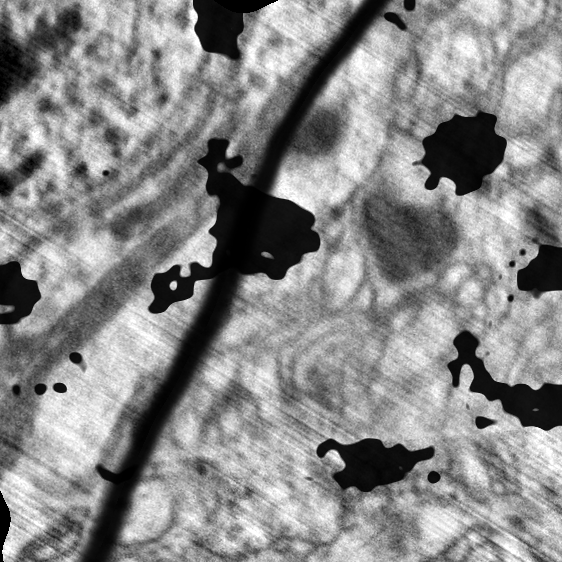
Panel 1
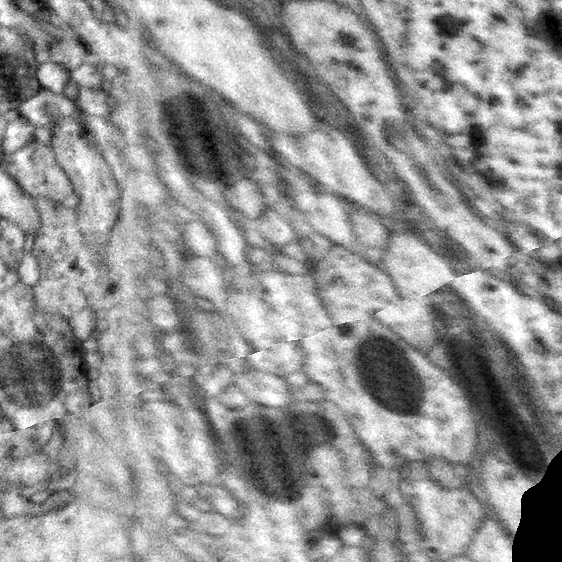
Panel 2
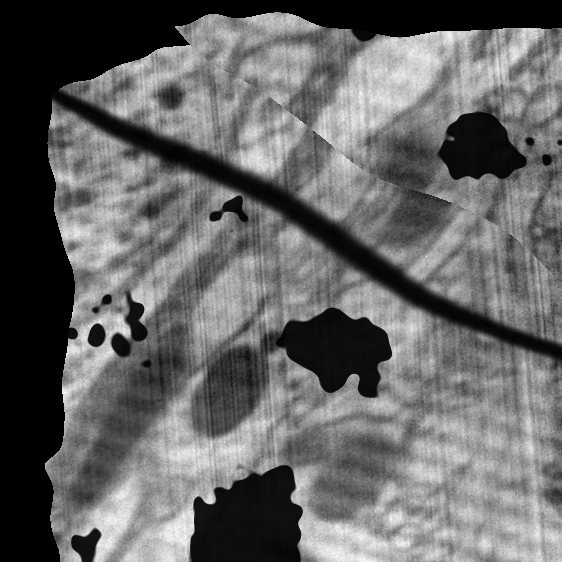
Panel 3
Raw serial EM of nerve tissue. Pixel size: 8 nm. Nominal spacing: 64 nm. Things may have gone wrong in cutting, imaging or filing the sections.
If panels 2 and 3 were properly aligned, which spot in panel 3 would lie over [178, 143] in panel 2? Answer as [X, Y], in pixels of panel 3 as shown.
[423, 182]

